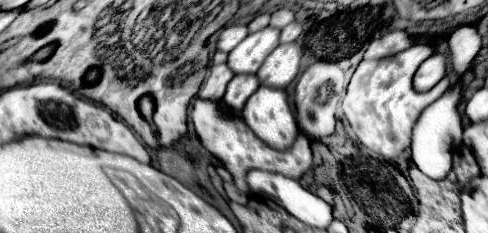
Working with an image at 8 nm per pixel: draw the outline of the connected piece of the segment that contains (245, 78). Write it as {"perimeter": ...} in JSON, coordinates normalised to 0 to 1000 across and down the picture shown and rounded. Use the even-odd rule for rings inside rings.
{"perimeter":[[[488,318],[467,352],[459,438],[480,472],[496,472],[504,429],[529,386],[529,369],[533,369],[533,352],[529,352],[529,335],[520,318],[516,326]]]}

